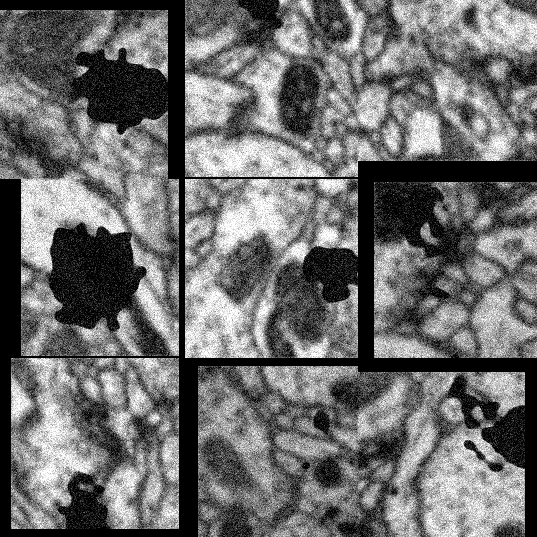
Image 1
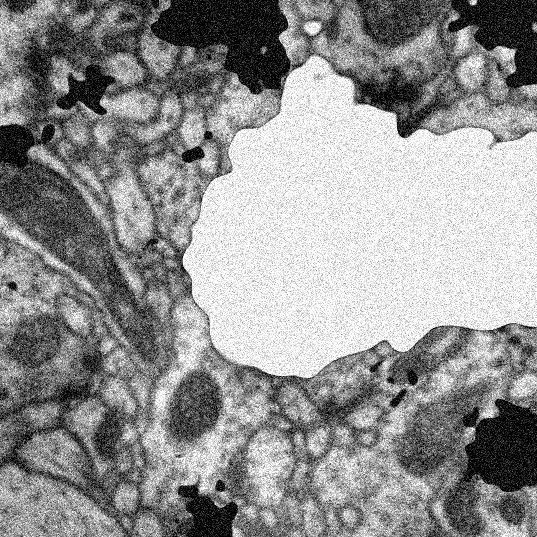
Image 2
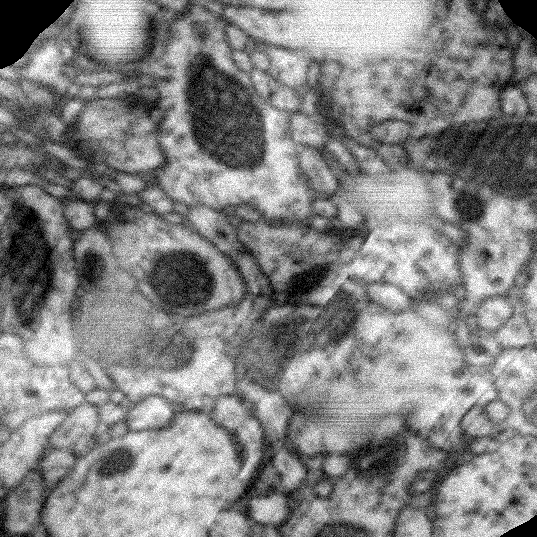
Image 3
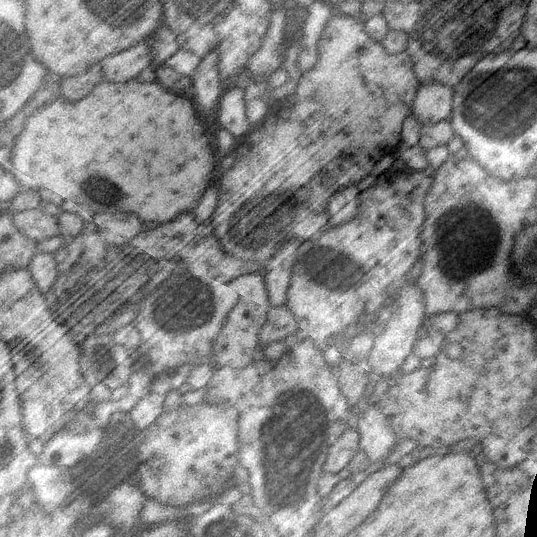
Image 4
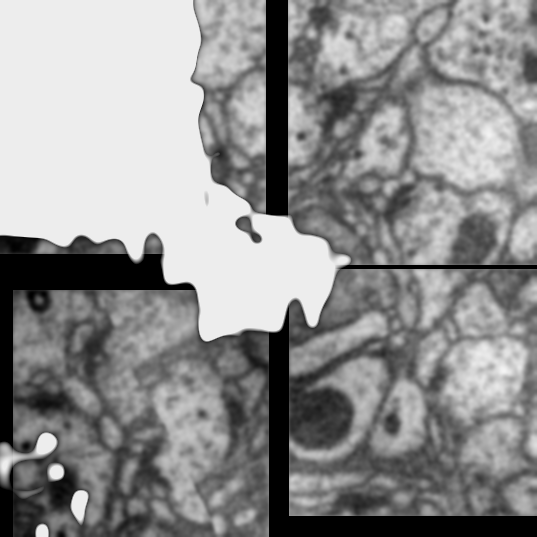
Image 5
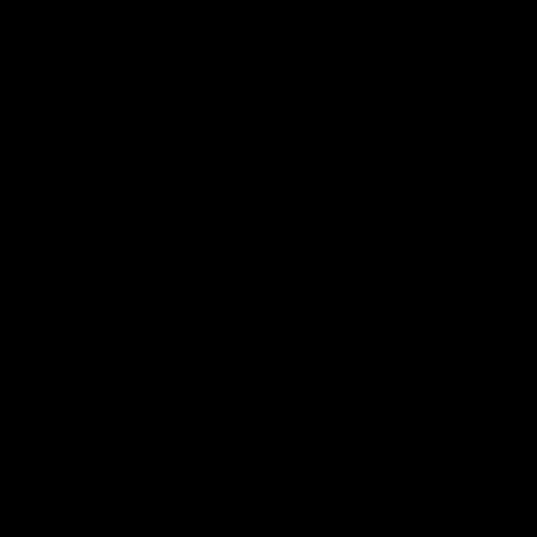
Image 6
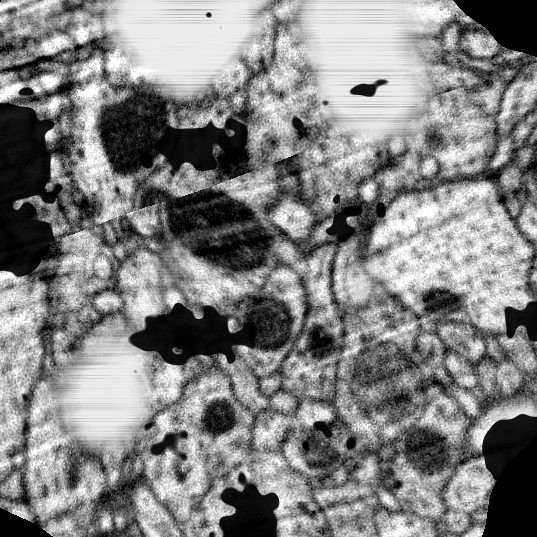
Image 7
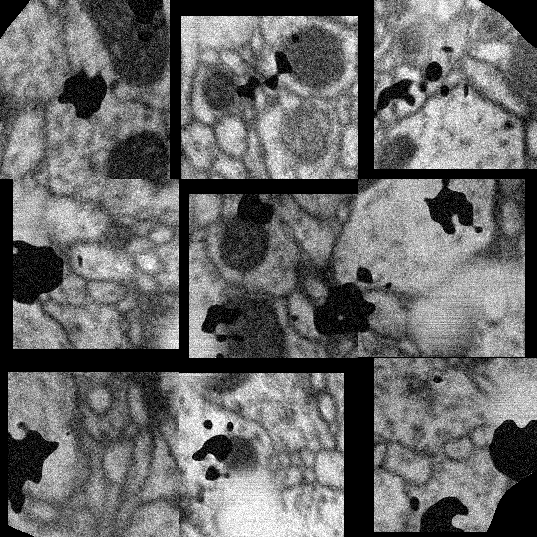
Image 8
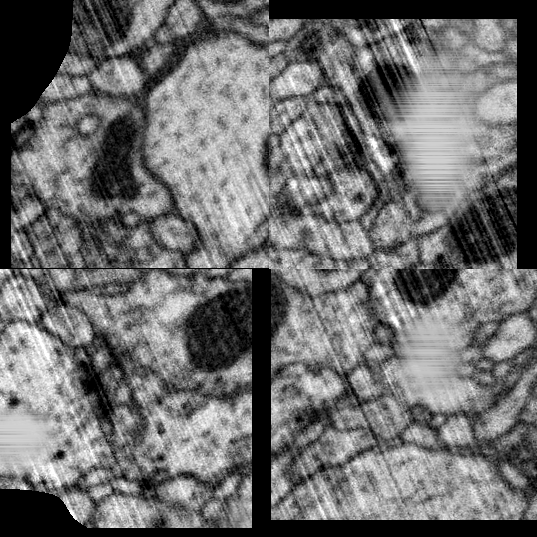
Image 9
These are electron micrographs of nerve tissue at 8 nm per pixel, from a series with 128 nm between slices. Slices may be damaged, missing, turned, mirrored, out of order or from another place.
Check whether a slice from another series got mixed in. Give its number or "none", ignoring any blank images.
5

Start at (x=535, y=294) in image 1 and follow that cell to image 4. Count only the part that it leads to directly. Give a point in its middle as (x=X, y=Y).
(x=466, y=13)

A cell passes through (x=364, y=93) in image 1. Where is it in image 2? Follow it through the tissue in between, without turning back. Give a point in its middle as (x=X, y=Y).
(x=192, y=130)

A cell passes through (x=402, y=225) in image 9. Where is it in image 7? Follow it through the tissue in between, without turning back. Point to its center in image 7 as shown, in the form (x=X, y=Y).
(x=311, y=415)

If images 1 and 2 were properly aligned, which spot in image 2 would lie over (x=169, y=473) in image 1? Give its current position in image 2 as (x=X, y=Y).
(x=329, y=477)

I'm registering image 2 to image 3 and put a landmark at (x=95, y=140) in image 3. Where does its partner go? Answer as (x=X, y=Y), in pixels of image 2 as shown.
(x=291, y=470)

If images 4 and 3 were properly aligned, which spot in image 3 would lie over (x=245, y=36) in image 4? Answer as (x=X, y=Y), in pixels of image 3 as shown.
(x=356, y=507)

